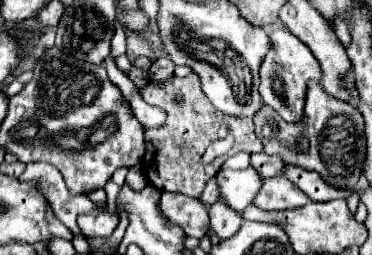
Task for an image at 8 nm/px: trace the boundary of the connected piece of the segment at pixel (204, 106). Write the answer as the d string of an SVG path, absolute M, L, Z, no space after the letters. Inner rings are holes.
M174 75L166 81L150 81L144 87L140 87L138 91L146 103L154 103L168 111L168 121L164 127L144 131L146 153L144 153L142 171L146 173L148 181L160 191L178 191L188 197L198 197L204 189L204 183L212 175L216 175L216 171L222 165L222 161L214 161L212 165L204 167L200 163L200 157L204 155L206 147L212 141L222 139L226 135L234 137L232 155L240 153L240 151L244 151L244 153L262 151L262 141L258 141L258 137L252 129L252 119L228 117L228 115L216 111L214 105L208 101L208 97L204 97L200 77L196 77L196 75L190 75L184 79ZM176 95L182 95L182 99L184 99L182 105L178 105L174 101Z

